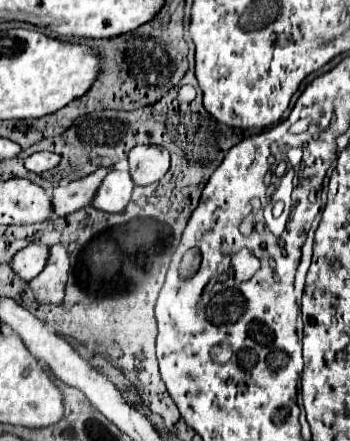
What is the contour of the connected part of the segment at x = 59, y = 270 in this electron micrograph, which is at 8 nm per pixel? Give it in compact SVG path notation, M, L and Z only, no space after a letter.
M53 245L49 249L49 259L45 269L29 281L29 289L35 293L39 303L61 305L65 299L65 283L69 271L69 255L63 245Z

